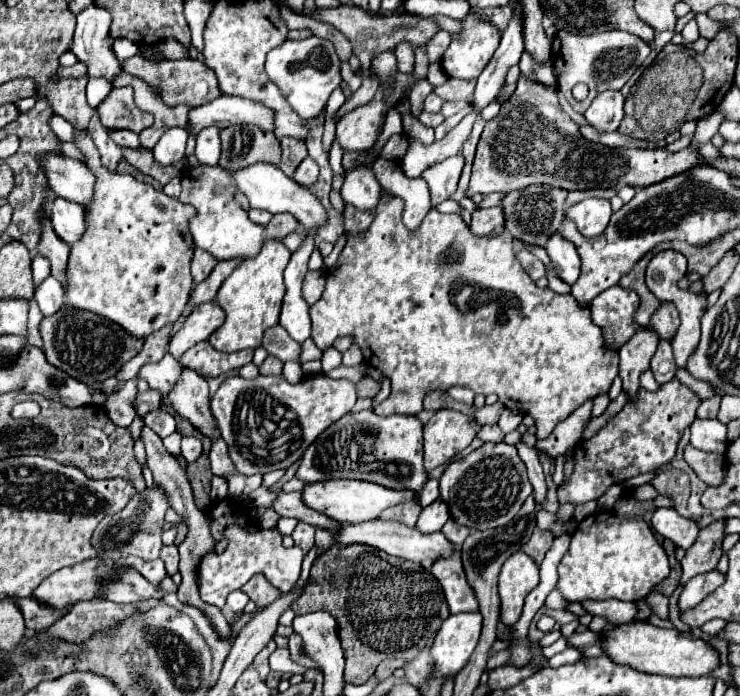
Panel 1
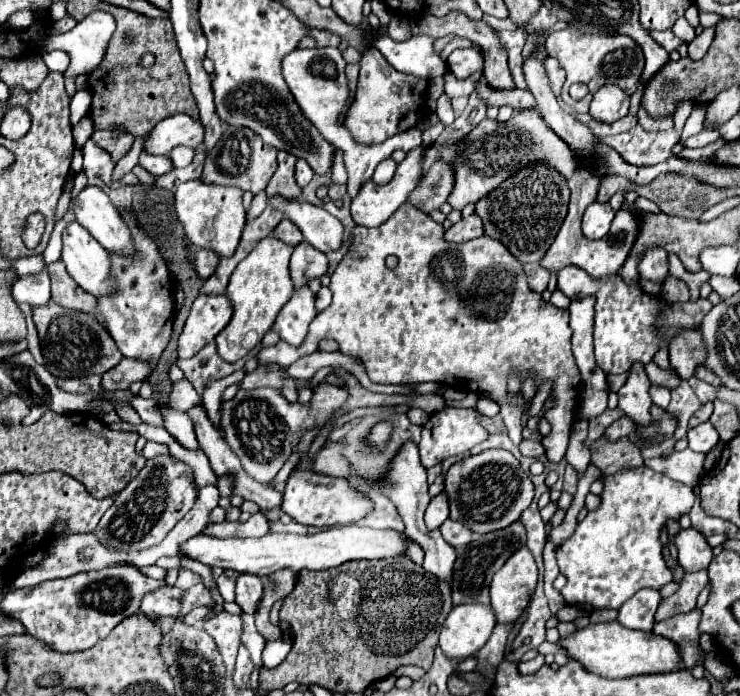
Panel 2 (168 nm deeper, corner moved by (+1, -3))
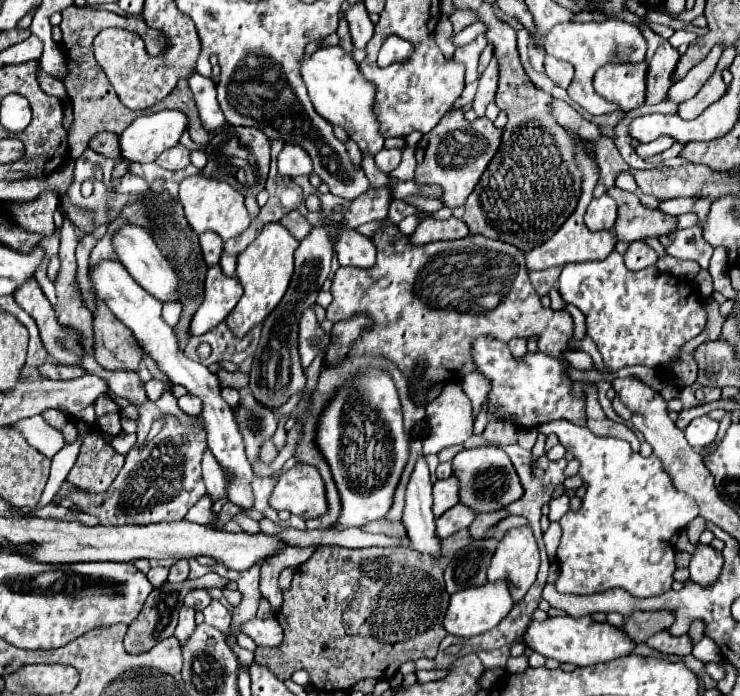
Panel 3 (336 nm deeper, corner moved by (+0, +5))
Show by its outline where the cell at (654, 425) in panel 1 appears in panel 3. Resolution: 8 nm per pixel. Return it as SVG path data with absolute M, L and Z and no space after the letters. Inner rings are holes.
M551 523L547 533L543 535L543 541L545 541L545 547L547 547L547 555L551 559L551 563L555 561L555 551L559 547L559 539L561 539L561 527L559 523Z

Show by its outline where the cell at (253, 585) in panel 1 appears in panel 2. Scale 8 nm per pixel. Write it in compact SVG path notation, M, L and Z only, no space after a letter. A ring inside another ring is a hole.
M242 575L235 582L235 602L244 609L244 613L256 615L260 599L264 595L264 585L256 575Z

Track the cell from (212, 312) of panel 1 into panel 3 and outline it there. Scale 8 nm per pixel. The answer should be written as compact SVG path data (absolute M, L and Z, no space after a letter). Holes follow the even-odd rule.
M219 265L209 267L205 279L205 299L191 321L191 335L203 335L225 321L241 295L243 287L235 275L225 277Z

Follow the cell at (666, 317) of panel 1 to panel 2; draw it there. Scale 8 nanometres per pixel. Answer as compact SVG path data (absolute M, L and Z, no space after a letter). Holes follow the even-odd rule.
M680 329L670 341L670 365L678 371L682 379L690 379L696 365L704 363L706 347L700 331Z

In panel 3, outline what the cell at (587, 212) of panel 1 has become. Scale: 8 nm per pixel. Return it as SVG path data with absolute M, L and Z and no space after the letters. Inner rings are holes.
M609 195L593 199L585 213L585 225L591 231L611 231L615 219L617 219L617 203Z

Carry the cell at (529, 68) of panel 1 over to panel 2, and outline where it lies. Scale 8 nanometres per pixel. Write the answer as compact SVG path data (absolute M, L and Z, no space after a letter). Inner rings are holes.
M550 56L544 59L544 69L546 69L546 75L548 75L548 79L550 79L550 89L552 89L552 93L558 95L564 84L564 77L566 77L564 69L558 65L558 61L556 61L554 57Z

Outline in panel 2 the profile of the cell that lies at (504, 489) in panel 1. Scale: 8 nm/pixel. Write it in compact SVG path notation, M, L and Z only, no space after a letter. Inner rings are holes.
M488 449L478 455L470 455L454 463L444 477L450 519L468 525L468 529L474 533L488 533L512 525L520 519L534 497L534 485L530 477L522 471L520 461L506 449Z

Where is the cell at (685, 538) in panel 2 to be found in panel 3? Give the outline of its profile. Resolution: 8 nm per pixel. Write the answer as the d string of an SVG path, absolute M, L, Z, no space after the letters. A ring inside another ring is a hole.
M697 545L697 551L693 553L693 559L689 565L691 581L703 587L713 585L721 575L721 565L723 565L721 551L711 549L709 545Z

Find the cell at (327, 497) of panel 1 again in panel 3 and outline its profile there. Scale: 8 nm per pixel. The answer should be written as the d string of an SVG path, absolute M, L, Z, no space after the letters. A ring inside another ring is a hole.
M301 465L283 473L269 497L275 511L289 511L303 519L321 517L327 511L325 485L315 467Z

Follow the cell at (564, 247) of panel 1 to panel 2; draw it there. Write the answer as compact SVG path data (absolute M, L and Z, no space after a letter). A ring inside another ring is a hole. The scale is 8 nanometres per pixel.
M568 265L558 271L558 289L570 299L596 295L594 353L596 353L596 363L604 373L608 375L626 373L634 361L642 361L642 363L652 361L660 343L654 331L656 315L658 315L658 297L644 293L636 285L626 285L620 275L602 277L596 281L582 269L576 269L574 265Z

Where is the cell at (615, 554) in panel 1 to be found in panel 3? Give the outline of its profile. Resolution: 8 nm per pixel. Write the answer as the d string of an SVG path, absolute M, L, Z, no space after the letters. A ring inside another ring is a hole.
M549 421L541 425L539 431L543 435L555 433L559 437L561 445L581 461L579 473L587 483L587 493L581 499L581 507L577 511L567 511L559 521L563 537L557 549L557 591L569 595L593 595L621 587L633 597L655 597L669 591L675 571L675 549L671 545L671 537L699 515L697 503L689 495L675 489L657 455L643 457L641 453L631 451L627 441L593 435L587 427L571 425L569 421Z

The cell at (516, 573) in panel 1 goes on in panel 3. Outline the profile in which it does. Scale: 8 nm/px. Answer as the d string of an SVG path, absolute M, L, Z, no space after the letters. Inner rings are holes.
M517 527L517 529L509 529L503 535L503 539L497 543L497 549L493 553L493 559L491 559L491 565L487 571L487 579L489 581L505 579L509 583L513 601L521 601L523 595L527 593L527 589L533 585L537 571L539 571L539 547L533 537L533 531L531 531L531 527Z

